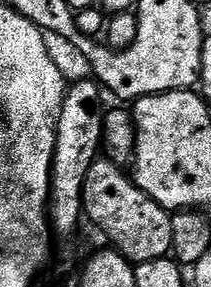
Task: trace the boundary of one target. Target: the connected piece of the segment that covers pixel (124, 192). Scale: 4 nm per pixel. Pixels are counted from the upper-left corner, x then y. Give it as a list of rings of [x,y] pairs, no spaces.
[[[97,158],[86,174],[84,187],[84,210],[87,219],[92,219],[112,239],[111,247],[120,252],[133,265],[168,256],[172,250],[172,216],[167,208],[158,206],[136,185],[123,167],[107,158]]]

